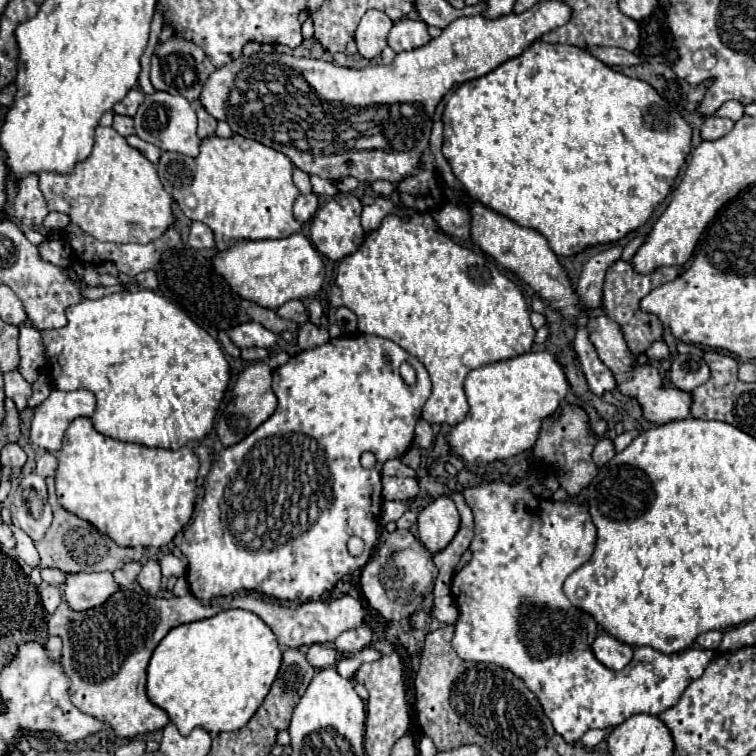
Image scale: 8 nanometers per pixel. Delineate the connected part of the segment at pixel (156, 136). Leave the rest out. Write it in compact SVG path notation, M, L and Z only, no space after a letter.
M155 91L153 95L147 95L145 101L139 105L133 121L135 121L135 135L147 143L157 145L161 151L177 151L187 157L199 155L201 141L197 137L197 115L185 97Z

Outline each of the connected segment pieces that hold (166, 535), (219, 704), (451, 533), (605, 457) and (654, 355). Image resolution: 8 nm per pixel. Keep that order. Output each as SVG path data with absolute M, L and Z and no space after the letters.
M77 417L59 451L57 499L121 547L163 547L191 519L197 471L199 459L189 447L173 451L123 443L97 433L89 417Z
M227 609L209 619L171 629L153 651L147 695L167 711L181 735L195 727L211 735L241 729L261 707L283 661L273 629L255 613Z
M437 497L419 513L419 541L429 553L443 551L459 531L459 513L449 497Z
M601 439L595 449L593 449L593 461L597 467L603 467L607 461L611 461L615 457L615 449L613 443L609 439Z
M655 341L647 351L645 351L647 359L657 359L657 361L663 361L667 355L669 355L669 349L665 345L665 341Z

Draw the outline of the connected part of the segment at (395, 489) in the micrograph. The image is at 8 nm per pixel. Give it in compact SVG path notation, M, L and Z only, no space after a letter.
M383 477L383 499L385 501L411 501L419 495L417 479Z

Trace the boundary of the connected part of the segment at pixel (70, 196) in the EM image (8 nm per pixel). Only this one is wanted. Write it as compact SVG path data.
M97 127L95 131L95 145L91 155L77 163L71 173L39 173L39 187L47 199L51 211L61 211L69 215L71 223L79 225L85 233L93 235L99 241L113 241L113 243L149 243L157 239L169 225L173 225L175 217L171 213L171 195L165 193L155 165L137 149L129 147L125 137L121 137L113 127Z

